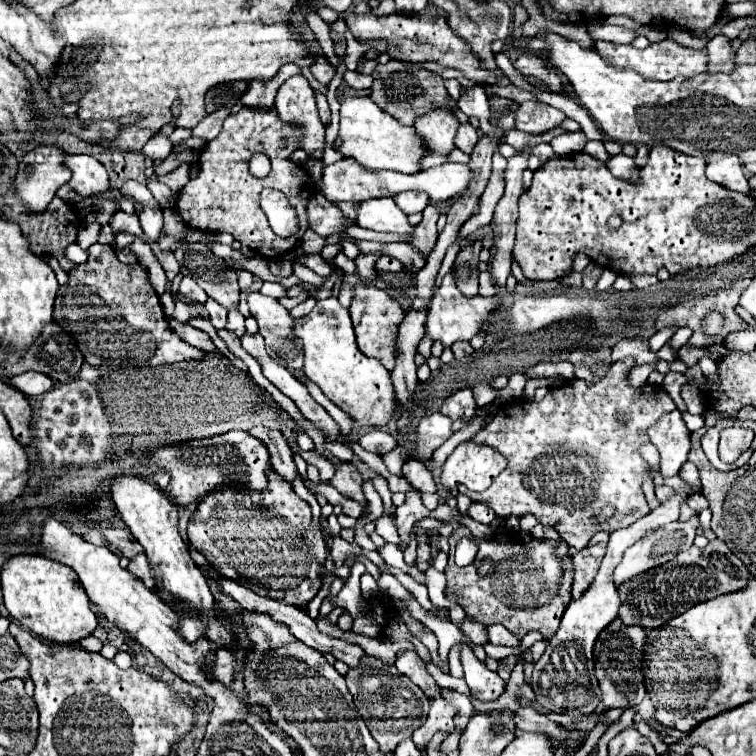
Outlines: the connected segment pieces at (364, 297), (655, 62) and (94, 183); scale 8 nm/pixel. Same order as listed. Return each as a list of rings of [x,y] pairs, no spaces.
[[[357,285],[355,287],[355,299],[353,299],[349,311],[351,311],[359,351],[363,351],[363,355],[367,355],[367,357],[381,361],[381,365],[387,371],[393,371],[395,369],[395,357],[397,357],[397,331],[399,331],[399,325],[405,317],[405,311],[401,309],[401,305],[397,301],[393,301],[381,289]]]
[[[667,39],[667,41],[661,41],[661,43],[653,43],[649,45],[647,49],[635,49],[633,45],[615,45],[615,43],[607,43],[607,41],[595,41],[595,51],[607,59],[607,63],[611,67],[617,67],[617,69],[635,69],[637,73],[641,73],[643,77],[649,77],[649,79],[655,79],[655,81],[671,81],[675,77],[695,77],[699,73],[707,73],[707,51],[701,49],[689,49],[689,47],[683,47],[679,43],[675,43],[673,39]]]
[[[67,155],[65,165],[73,171],[69,185],[79,195],[91,197],[91,195],[99,195],[99,193],[109,191],[107,171],[97,159],[89,157],[89,155]]]

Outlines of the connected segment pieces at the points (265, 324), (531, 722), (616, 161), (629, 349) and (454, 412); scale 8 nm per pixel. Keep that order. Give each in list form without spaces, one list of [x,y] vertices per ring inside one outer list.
[[[261,293],[249,295],[251,315],[259,323],[259,333],[265,339],[265,349],[273,361],[289,371],[303,369],[303,343],[295,337],[293,317],[273,297]]]
[[[521,707],[517,711],[513,711],[513,723],[519,731],[535,731],[535,733],[547,733],[547,735],[553,735],[557,741],[555,743],[583,743],[583,739],[579,737],[567,737],[567,733],[557,725],[553,723],[547,715],[541,715],[537,713],[533,707]]]
[[[615,155],[615,157],[611,157],[607,161],[607,167],[609,167],[609,171],[617,179],[623,179],[623,181],[629,181],[629,183],[637,183],[639,181],[639,169],[633,163],[633,159],[627,157],[627,155]]]
[[[621,339],[615,347],[613,347],[613,353],[611,353],[611,359],[613,359],[613,363],[615,361],[619,361],[619,359],[623,359],[623,357],[627,357],[627,355],[631,355],[631,357],[635,357],[635,361],[637,361],[637,365],[653,365],[657,359],[655,359],[655,353],[653,351],[649,351],[649,341],[645,341],[645,339]]]
[[[471,389],[455,391],[443,401],[443,407],[441,407],[441,413],[451,419],[473,419],[475,411],[477,411],[477,403]]]

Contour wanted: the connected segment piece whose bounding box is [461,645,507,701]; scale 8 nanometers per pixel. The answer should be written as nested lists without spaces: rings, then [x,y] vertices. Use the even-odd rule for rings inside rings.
[[[463,645],[461,649],[461,663],[465,669],[465,681],[477,699],[495,701],[505,693],[507,681],[503,681],[495,671],[489,671],[467,645]]]

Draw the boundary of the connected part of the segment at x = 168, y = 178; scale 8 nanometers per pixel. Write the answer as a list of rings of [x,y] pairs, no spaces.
[[[184,163],[167,175],[158,177],[159,181],[168,186],[178,186],[178,192],[189,182],[188,170],[191,165]]]

